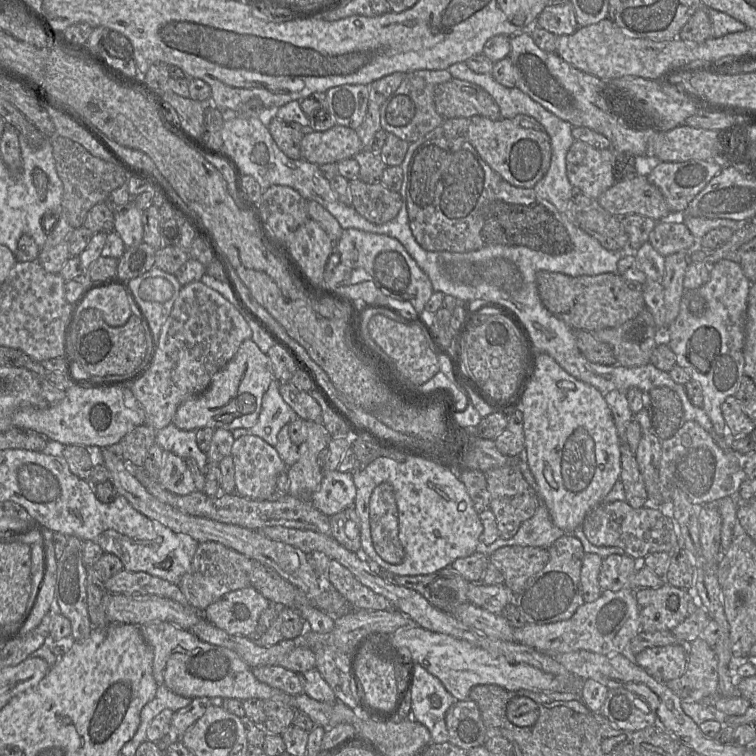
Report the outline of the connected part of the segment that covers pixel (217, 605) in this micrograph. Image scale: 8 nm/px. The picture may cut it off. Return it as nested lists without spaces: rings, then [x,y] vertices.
[[[253,586],[228,592],[202,611],[203,618],[232,635],[249,637],[271,601]]]

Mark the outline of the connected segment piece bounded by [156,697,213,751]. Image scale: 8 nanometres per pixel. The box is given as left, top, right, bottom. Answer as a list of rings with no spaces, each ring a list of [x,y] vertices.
[[[196,697],[191,700],[189,705],[174,712],[170,727],[166,734],[157,741],[160,749],[165,749],[175,743],[182,741],[186,730],[194,724],[205,711],[213,705],[213,699],[208,697]]]

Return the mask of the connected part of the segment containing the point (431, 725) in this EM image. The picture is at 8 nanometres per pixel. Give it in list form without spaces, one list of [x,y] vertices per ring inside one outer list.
[[[419,664],[414,666],[414,680],[410,692],[411,718],[429,730],[431,742],[448,742],[445,714],[456,701],[455,698],[438,678]]]

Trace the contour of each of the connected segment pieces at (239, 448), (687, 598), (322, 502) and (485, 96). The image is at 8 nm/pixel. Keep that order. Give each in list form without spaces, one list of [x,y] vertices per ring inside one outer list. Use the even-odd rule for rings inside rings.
[[[243,435],[234,440],[231,456],[234,465],[236,493],[239,496],[253,501],[277,500],[282,497],[277,495],[277,478],[282,472],[287,470],[287,466],[278,455],[275,447],[272,447],[258,436]]]
[[[663,584],[659,588],[635,590],[640,616],[640,631],[672,631],[697,607],[687,589]]]
[[[338,470],[323,475],[320,488],[312,495],[312,505],[328,517],[354,506],[356,487],[352,473]]]
[[[452,78],[434,90],[434,104],[444,120],[483,116],[490,120],[502,119],[500,109],[491,95],[473,83]]]

